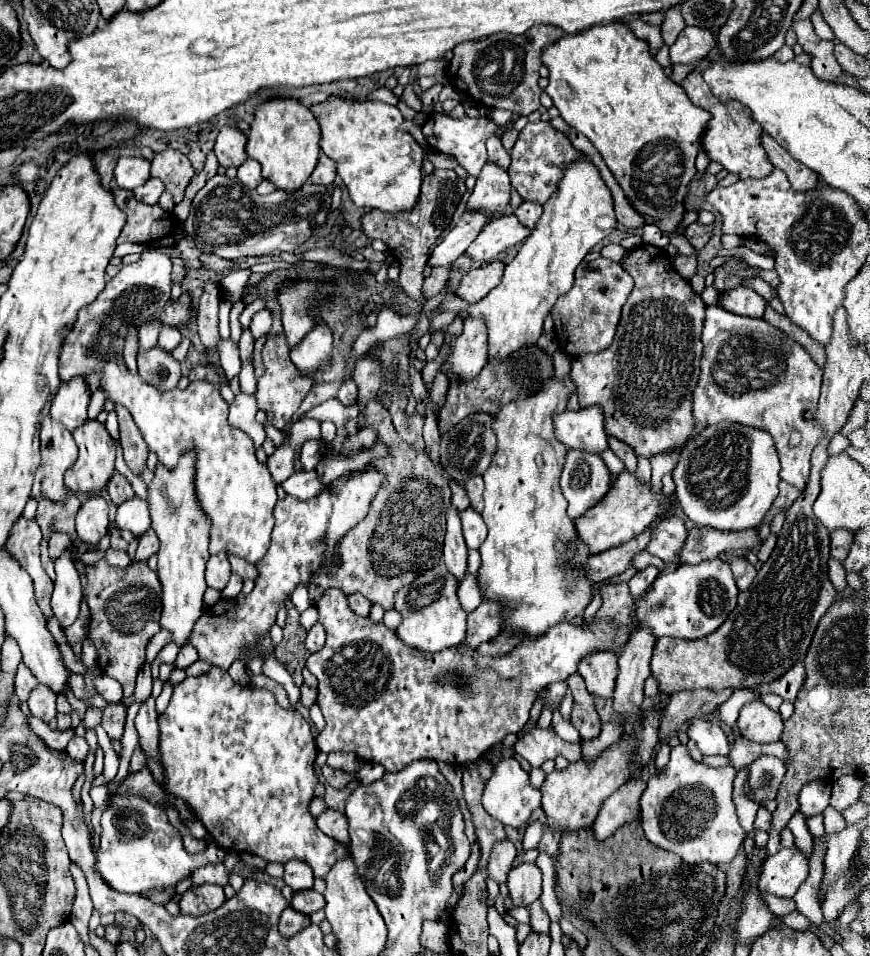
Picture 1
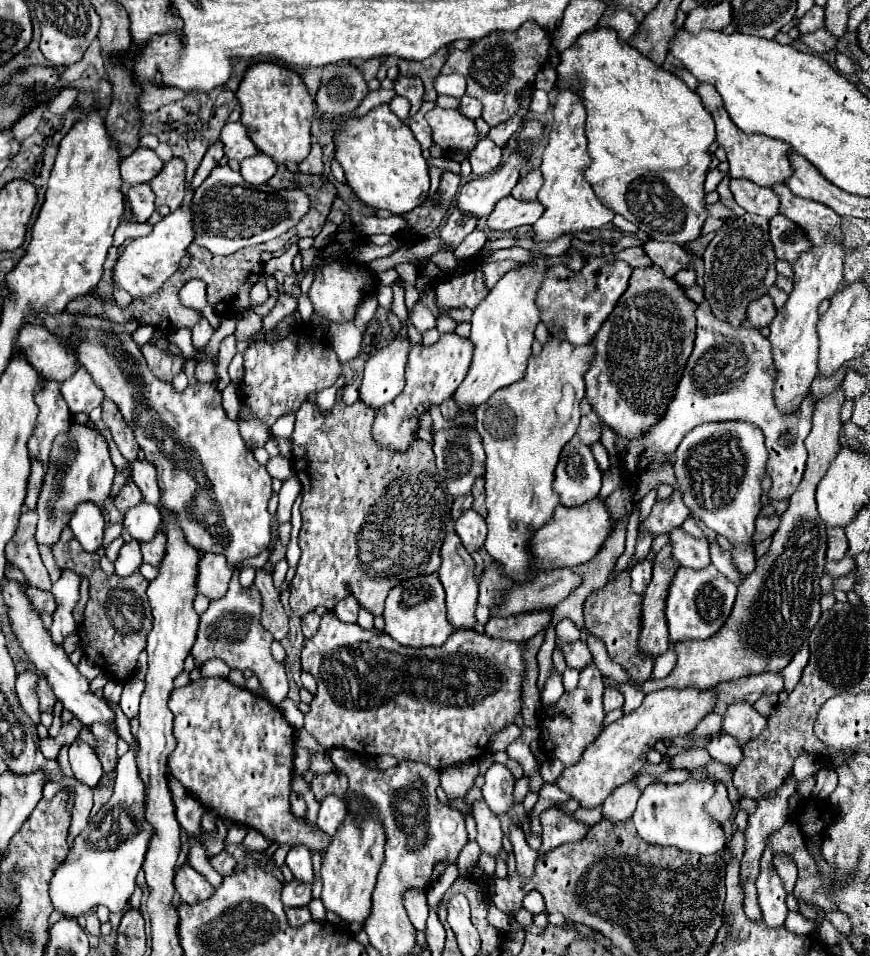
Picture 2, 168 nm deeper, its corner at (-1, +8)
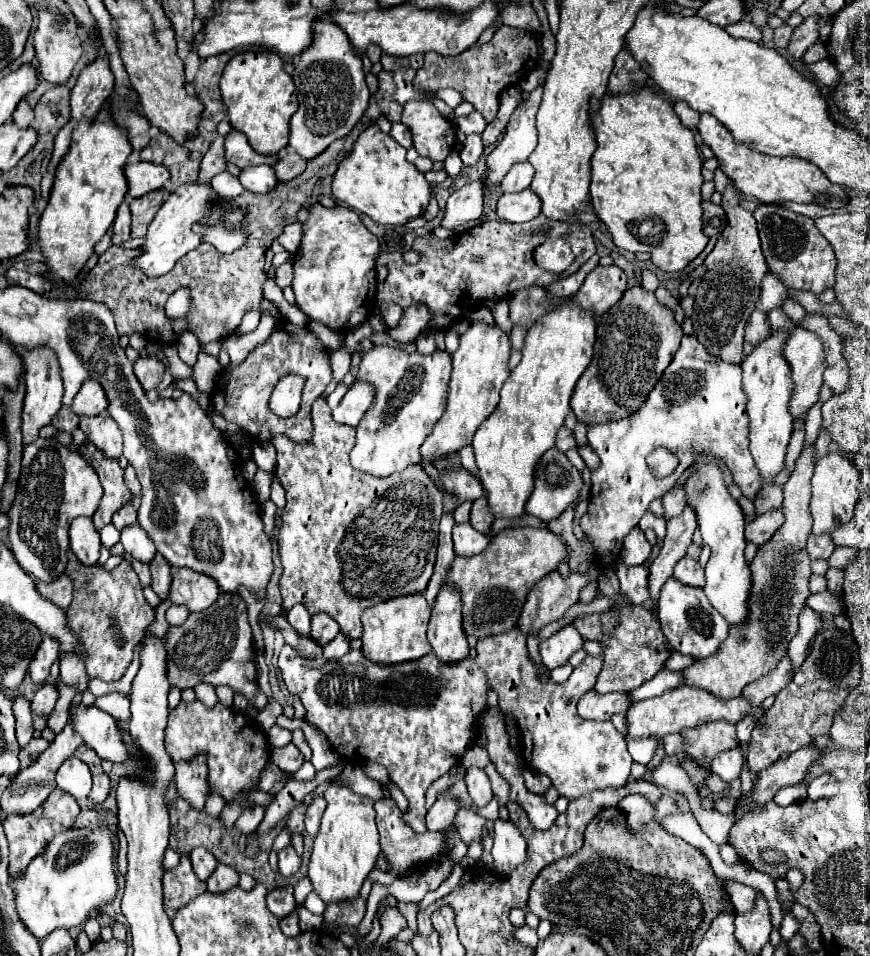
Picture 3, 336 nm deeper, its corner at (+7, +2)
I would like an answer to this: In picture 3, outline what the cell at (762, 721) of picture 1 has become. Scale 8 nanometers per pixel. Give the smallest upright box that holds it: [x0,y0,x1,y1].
[680,720,738,770]

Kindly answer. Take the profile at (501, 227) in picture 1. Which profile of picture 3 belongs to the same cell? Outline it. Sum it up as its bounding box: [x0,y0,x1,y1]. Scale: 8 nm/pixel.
[498,188,540,222]

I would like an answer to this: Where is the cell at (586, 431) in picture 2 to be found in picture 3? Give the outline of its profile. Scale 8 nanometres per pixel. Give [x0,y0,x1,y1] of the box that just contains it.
[554,426,576,452]

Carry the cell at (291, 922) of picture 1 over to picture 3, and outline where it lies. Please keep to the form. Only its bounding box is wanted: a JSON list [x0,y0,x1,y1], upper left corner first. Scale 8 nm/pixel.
[280,912,300,936]

